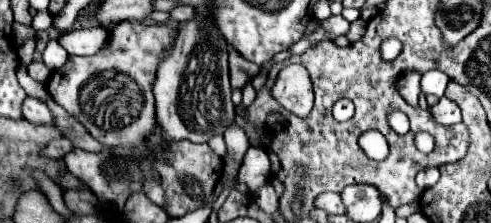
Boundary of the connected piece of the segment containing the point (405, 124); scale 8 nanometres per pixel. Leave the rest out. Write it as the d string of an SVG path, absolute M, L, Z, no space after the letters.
M391 112L389 114L389 124L397 134L407 134L409 132L409 118L403 112Z

